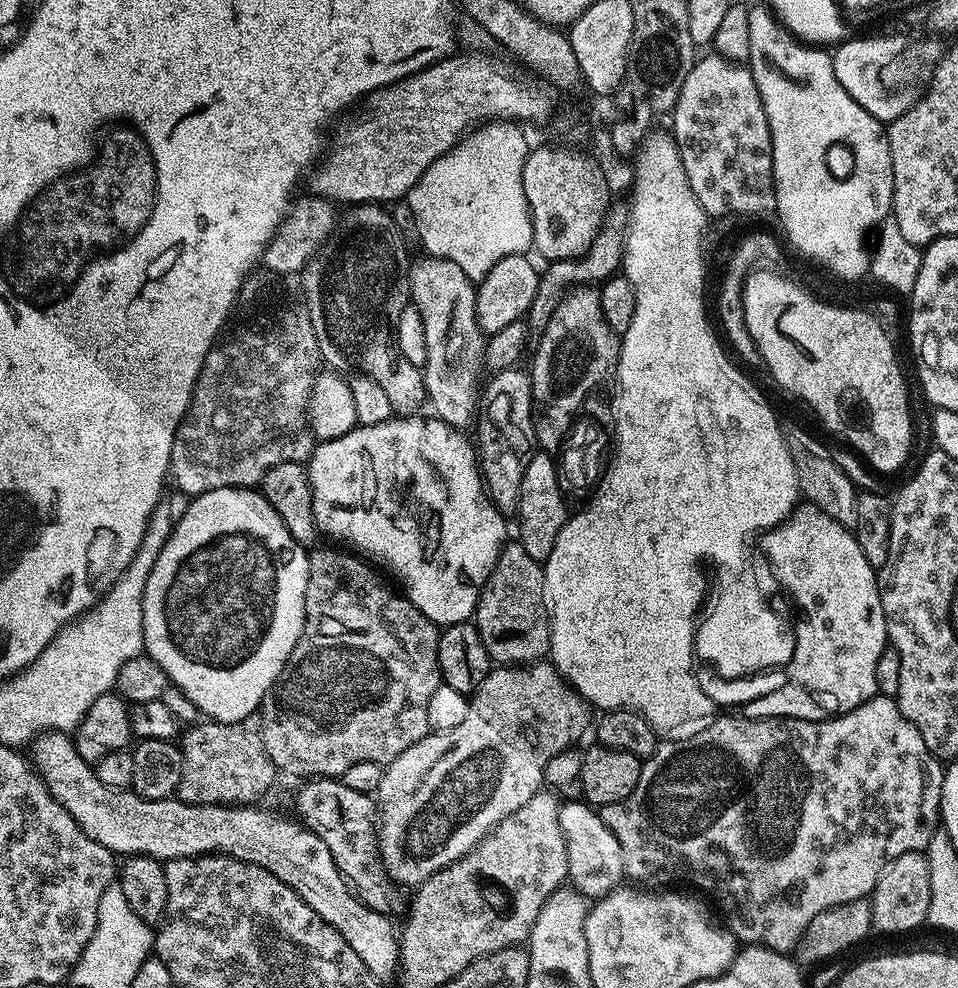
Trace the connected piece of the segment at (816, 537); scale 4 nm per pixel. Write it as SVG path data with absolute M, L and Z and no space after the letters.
M800 506L779 527L771 528L763 535L762 549L777 582L790 597L791 603L796 608L800 607L800 620L798 616L794 624L796 645L792 660L786 665L786 686L740 706L739 715L748 720L763 720L765 716L826 720L830 716L846 714L862 706L862 702L871 700L877 695L878 658L882 658L884 649L889 647L888 631L882 610L880 587L876 581L877 569L872 568L870 562L866 562L866 554L862 554L862 546L858 546L855 535L834 522L822 510Z

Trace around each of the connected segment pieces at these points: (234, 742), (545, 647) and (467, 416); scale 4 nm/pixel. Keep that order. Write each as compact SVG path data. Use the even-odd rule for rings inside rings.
M256 714L229 724L197 723L183 733L182 747L182 782L178 796L187 804L252 806L263 801L260 799L278 777L270 754L266 754L260 718Z
M519 542L505 543L498 562L486 578L476 603L474 623L496 666L527 666L543 661L550 652L548 607L544 601L544 569Z
M425 255L423 259L417 264L415 261L410 268L412 277L410 300L415 304L418 314L422 314L422 326L426 326L426 363L422 369L426 400L430 408L432 404L433 410L436 411L433 413L449 428L464 430L472 419L473 421L477 419L478 405L482 400L482 381L486 376L486 334L480 329L476 317L477 285L466 274L462 274L461 268L454 266L454 262L439 260L437 256L429 255Z

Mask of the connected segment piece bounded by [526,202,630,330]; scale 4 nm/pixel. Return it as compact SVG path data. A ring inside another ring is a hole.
M609 203L602 226L598 230L594 242L590 242L588 249L581 256L575 256L569 260L551 261L547 265L548 269L543 269L540 272L538 294L534 294L534 302L526 317L533 329L544 329L546 322L550 322L550 314L554 314L554 310L558 310L558 306L568 296L573 286L596 286L603 281L612 279L621 271L626 242L628 241L629 215L630 208L627 203Z

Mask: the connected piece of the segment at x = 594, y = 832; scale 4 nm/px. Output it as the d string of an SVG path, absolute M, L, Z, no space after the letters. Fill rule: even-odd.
M583 799L569 800L561 803L558 814L558 826L562 826L562 838L566 844L566 866L568 867L567 883L585 898L599 898L621 887L625 879L622 862L622 846L618 846L618 838L606 826L599 811Z

